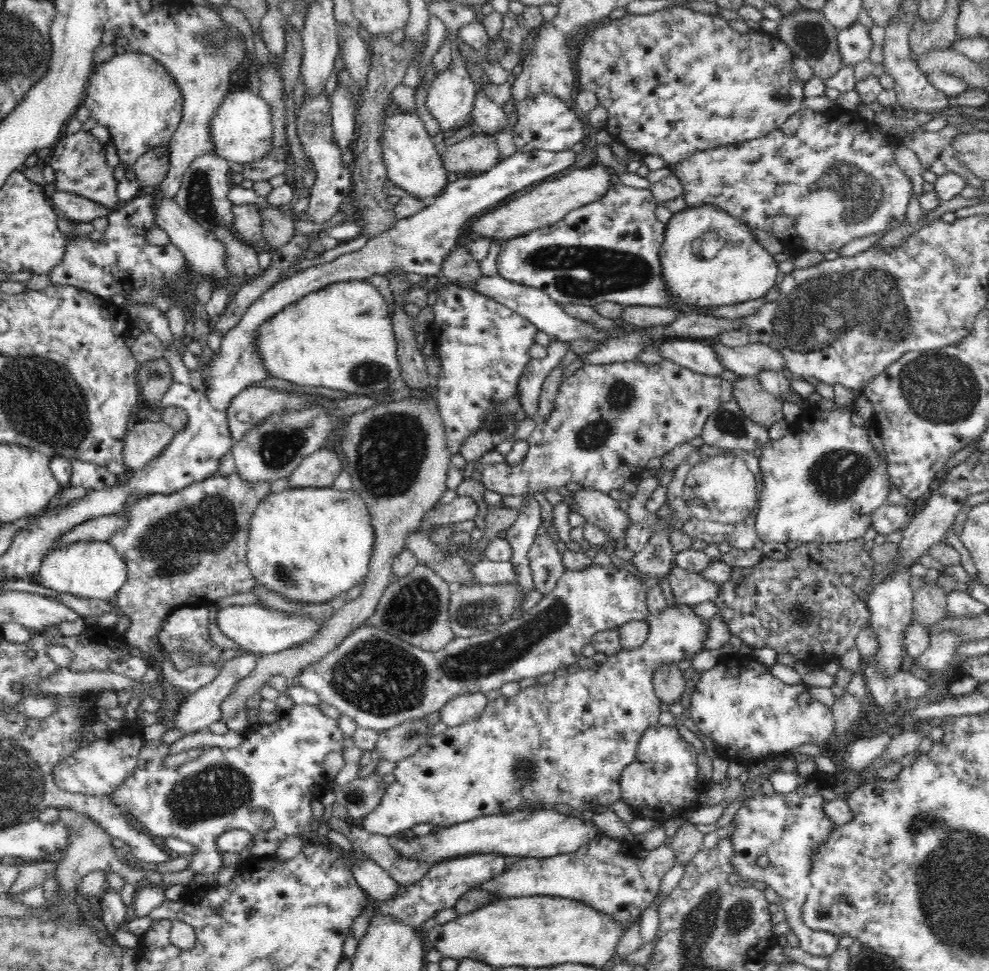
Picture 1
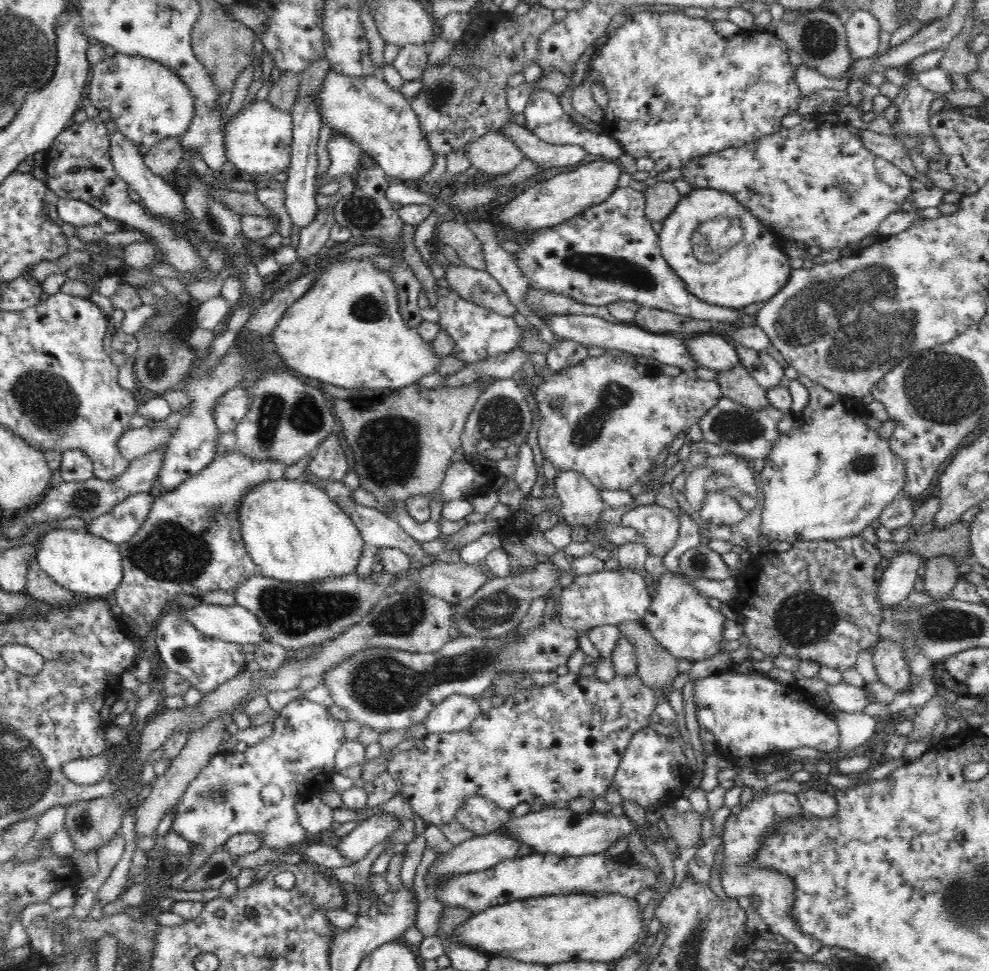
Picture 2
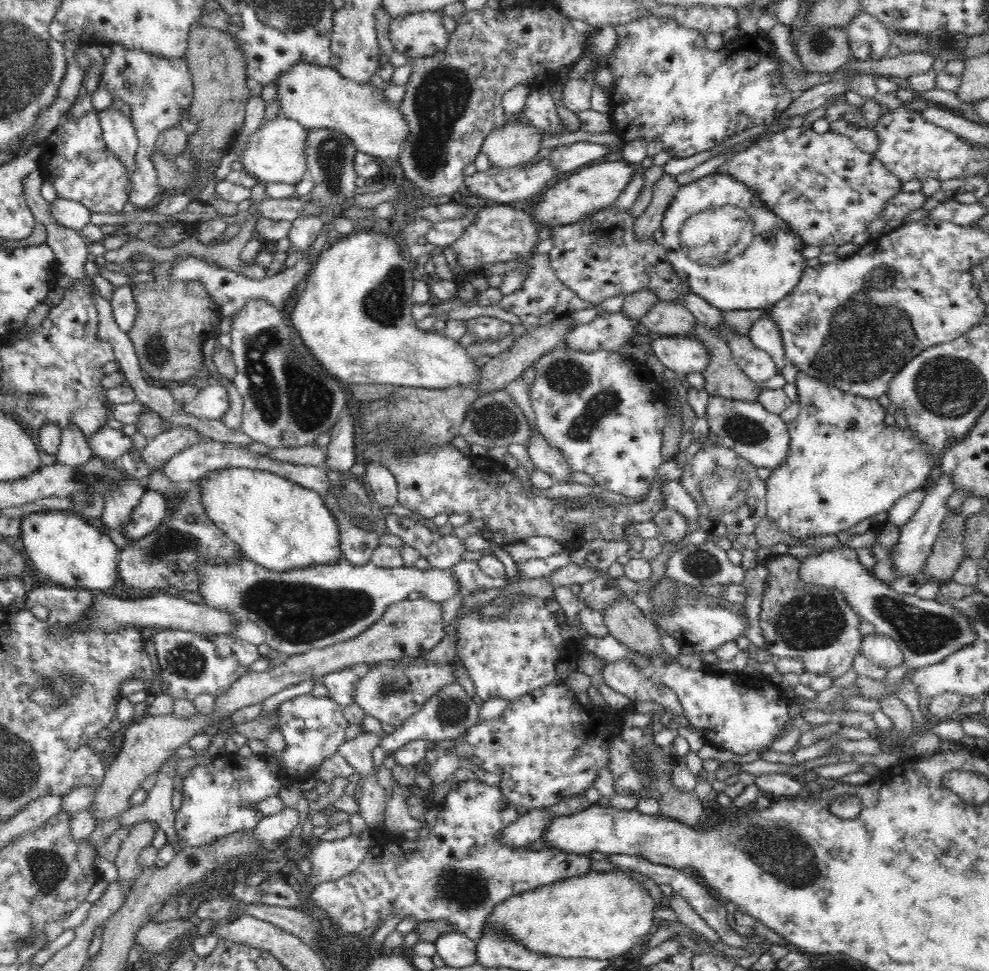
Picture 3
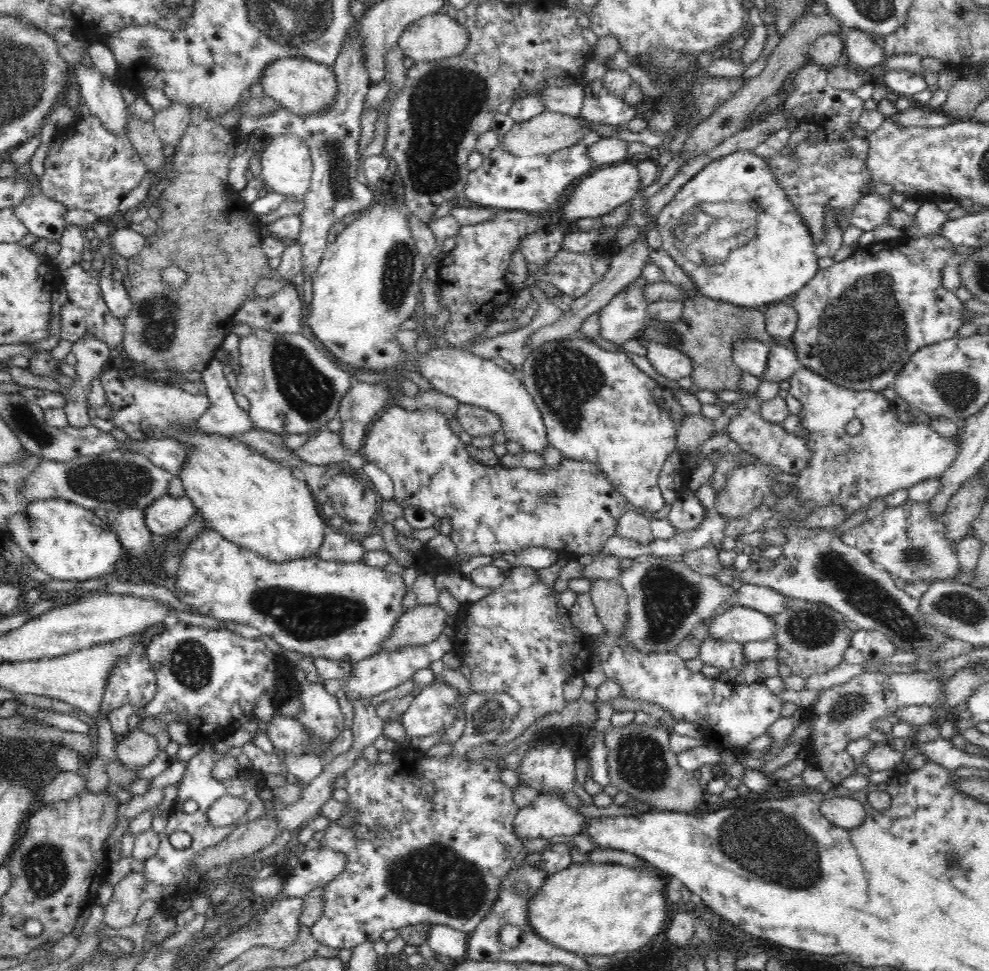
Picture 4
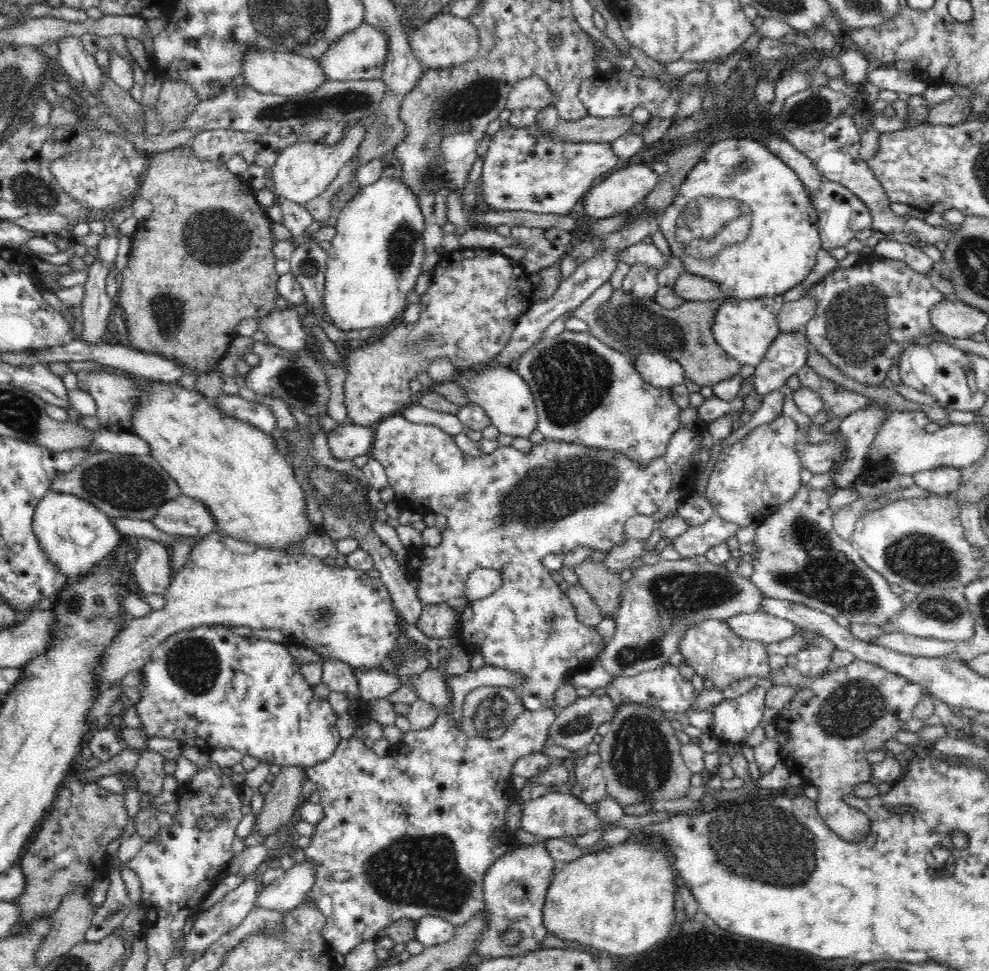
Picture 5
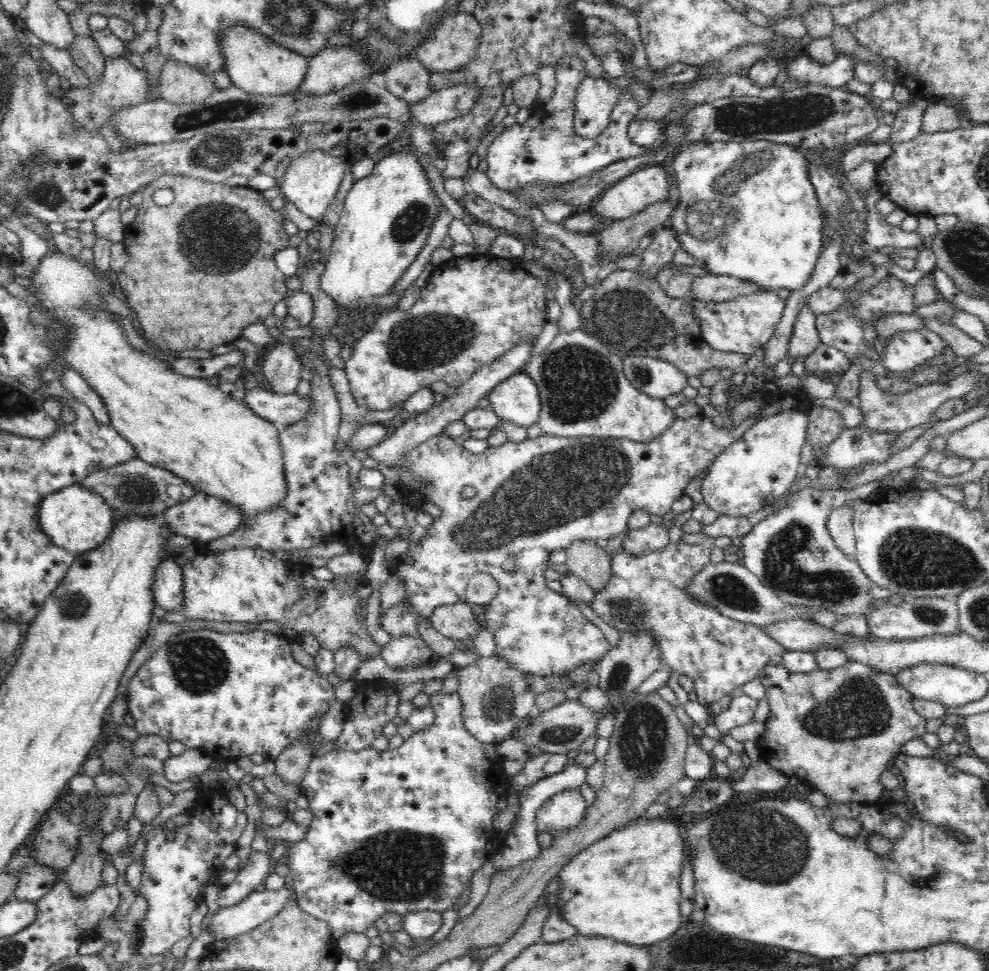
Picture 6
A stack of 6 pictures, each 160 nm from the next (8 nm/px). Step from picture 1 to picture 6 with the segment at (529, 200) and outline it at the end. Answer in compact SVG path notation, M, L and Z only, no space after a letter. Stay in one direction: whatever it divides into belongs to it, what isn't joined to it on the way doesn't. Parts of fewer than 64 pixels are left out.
M648 165L636 169L632 174L625 176L622 180L613 184L600 197L598 197L587 210L594 212L600 217L612 218L614 221L620 221L632 216L638 212L646 210L650 204L666 200L670 190L670 178L668 178L668 168L660 165Z

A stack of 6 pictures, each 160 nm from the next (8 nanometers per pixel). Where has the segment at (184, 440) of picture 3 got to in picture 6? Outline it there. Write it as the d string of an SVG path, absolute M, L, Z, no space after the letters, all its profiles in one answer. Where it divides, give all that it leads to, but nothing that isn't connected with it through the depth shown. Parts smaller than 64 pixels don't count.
M260 385L245 391L243 400L254 413L272 422L279 431L304 420L310 412L310 406L312 406L308 395L276 394L261 389Z

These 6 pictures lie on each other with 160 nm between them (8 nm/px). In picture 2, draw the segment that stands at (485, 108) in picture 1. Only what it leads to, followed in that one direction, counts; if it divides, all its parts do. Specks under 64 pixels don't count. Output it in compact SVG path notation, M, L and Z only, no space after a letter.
M508 122L500 130L508 135L516 146L524 153L525 158L533 160L543 168L566 168L566 166L578 166L587 152L584 147L575 144L554 145L540 140L526 127L513 122Z

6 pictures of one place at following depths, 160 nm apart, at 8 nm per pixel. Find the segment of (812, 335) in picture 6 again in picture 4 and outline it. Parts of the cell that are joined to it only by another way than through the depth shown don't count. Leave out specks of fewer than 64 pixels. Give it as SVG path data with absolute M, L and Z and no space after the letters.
M771 344L766 370L761 380L780 382L786 378L790 379L800 367L800 359L798 359L796 351L784 345Z

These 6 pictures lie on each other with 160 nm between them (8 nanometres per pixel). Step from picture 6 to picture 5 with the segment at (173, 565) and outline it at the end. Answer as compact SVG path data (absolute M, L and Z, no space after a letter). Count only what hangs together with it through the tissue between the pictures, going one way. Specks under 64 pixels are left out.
M125 537L126 540L133 542L132 548L138 551L133 571L138 588L148 594L164 595L174 574L174 570L170 570L172 552L169 546L142 537L127 537Z

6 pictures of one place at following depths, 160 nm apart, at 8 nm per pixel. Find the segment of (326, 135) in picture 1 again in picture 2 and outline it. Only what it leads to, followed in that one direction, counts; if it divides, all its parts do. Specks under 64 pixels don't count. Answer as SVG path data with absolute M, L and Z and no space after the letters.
M324 209L316 211L318 214L316 214L317 218L314 223L299 231L299 245L297 247L299 266L324 248L324 243L329 238L330 229L337 223L335 215L328 214Z

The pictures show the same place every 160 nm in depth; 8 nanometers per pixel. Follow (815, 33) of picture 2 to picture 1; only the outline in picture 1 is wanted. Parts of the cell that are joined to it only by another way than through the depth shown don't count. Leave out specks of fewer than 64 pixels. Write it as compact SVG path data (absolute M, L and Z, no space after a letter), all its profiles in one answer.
M806 9L784 15L780 19L780 26L776 36L782 42L785 42L796 56L807 60L815 77L826 81L832 78L844 66L840 49L838 49L838 33L836 28L826 20L822 11Z

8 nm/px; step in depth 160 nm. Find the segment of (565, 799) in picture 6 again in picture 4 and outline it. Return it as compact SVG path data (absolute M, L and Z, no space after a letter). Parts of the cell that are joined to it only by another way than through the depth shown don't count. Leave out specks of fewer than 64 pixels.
M538 795L528 806L516 813L514 833L522 838L576 836L586 828L590 817L570 807L558 795Z

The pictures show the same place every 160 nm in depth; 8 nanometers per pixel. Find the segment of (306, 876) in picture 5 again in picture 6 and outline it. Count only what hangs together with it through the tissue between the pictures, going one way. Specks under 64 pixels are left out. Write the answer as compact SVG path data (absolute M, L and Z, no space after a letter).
M294 888L282 890L260 889L249 894L232 908L219 908L218 912L209 915L210 931L214 939L232 939L249 932L260 924L273 918L294 899Z

